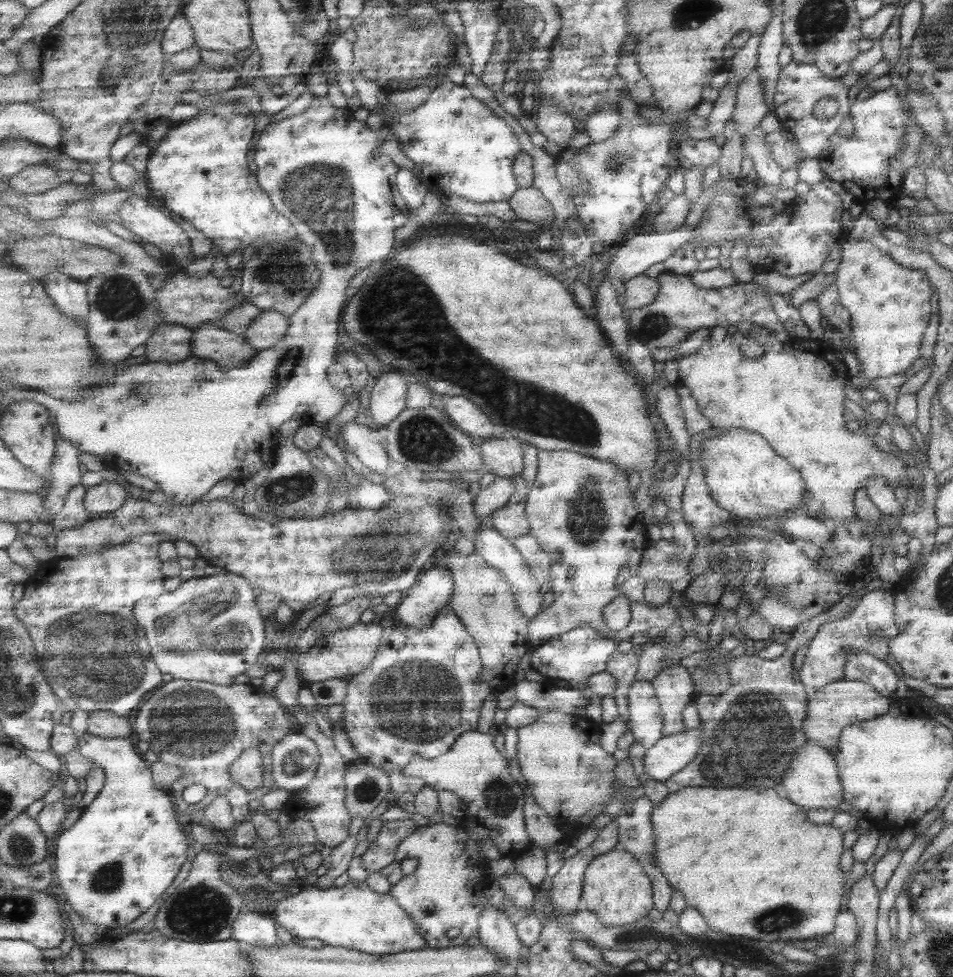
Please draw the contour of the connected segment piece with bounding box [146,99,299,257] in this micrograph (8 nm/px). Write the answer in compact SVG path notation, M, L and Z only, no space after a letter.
M216 99L212 101L208 109L201 110L198 118L174 123L167 137L160 143L160 146L151 152L148 162L146 178L148 187L152 190L152 195L156 196L156 199L161 201L172 213L176 213L183 219L190 221L198 231L202 231L206 237L212 240L213 245L220 250L220 253L227 257L238 252L238 250L245 251L250 246L254 247L255 254L257 255L257 251L272 245L272 243L290 242L292 238L298 238L299 234L296 226L294 226L294 222L274 208L272 198L268 196L268 192L258 182L258 175L250 170L251 157L249 154L253 153L252 145L250 144L254 142L254 136L256 135L256 114L244 104L244 100L224 102L221 99Z

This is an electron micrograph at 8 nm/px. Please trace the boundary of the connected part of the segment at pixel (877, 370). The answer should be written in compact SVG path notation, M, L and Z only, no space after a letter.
M846 237L841 263L835 272L835 285L840 304L850 316L850 337L848 338L850 338L850 351L853 352L854 367L850 381L854 388L862 392L869 388L871 380L904 374L905 370L908 370L911 364L920 358L921 340L932 315L930 295L933 290L930 279L921 270L897 264L869 241Z

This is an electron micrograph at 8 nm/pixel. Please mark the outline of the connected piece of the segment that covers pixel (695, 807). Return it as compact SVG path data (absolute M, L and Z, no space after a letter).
M686 787L666 796L658 808L653 808L651 821L654 833L653 863L662 871L662 876L684 896L685 906L696 908L708 922L709 930L722 932L729 936L746 937L753 940L792 942L796 940L814 940L830 934L835 927L835 918L842 908L842 894L846 874L840 868L840 855L845 851L840 830L830 825L812 824L806 820L806 811L790 800L780 798L779 789L774 790L740 790L740 788Z

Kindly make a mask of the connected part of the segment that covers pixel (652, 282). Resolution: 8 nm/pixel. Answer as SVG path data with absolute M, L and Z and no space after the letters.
M638 275L626 281L625 291L622 294L621 305L624 311L634 311L636 308L644 308L654 302L659 291L656 278L646 275Z

